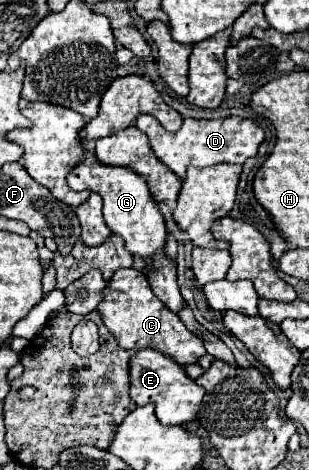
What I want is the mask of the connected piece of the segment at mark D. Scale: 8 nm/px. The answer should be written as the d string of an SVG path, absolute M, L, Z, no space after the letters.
M140 114L136 126L146 132L150 138L150 146L158 160L166 164L180 178L186 176L188 166L208 166L208 164L244 164L248 158L256 156L260 142L264 140L262 128L258 128L252 120L244 118L218 118L218 120L194 120L186 118L178 132L166 132L160 122L148 114Z

